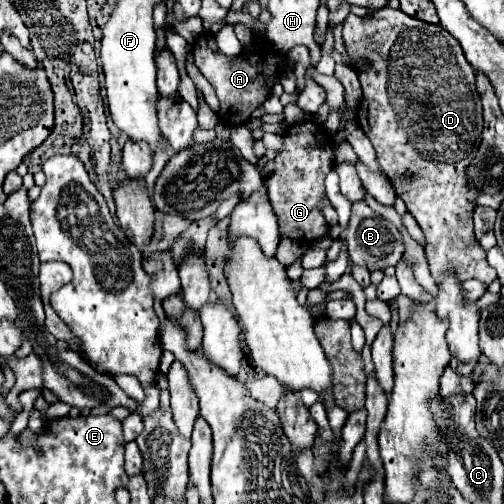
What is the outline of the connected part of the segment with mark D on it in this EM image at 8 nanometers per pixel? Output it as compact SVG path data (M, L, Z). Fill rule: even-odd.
M382 8L382 10L374 10L370 12L368 16L364 18L358 18L354 14L348 14L348 18L344 20L342 24L342 36L344 36L344 44L346 44L346 52L352 56L352 60L356 60L356 66L358 66L358 60L362 60L366 64L364 70L358 70L358 76L360 76L360 84L362 84L362 90L364 90L364 96L356 108L356 122L360 124L360 128L364 130L364 134L370 138L374 150L376 150L376 156L378 156L378 164L380 164L380 170L392 180L394 184L394 190L398 192L396 196L404 200L408 212L418 220L424 236L426 236L426 258L428 258L428 266L430 266L430 272L432 276L436 278L436 282L442 280L442 274L448 266L454 266L456 270L456 276L462 278L462 280L468 280L468 278L478 278L482 280L484 284L490 284L494 278L496 278L496 270L486 262L486 252L484 248L478 244L476 236L474 236L474 224L472 224L472 214L474 214L474 208L476 208L476 188L472 188L468 184L468 176L464 176L468 164L470 164L470 156L476 154L476 148L480 146L480 140L482 140L482 126L484 126L484 120L482 120L482 104L480 104L480 96L476 92L476 84L474 84L474 68L468 64L460 44L456 44L456 38L446 32L444 28L440 26L434 26L434 24L428 24L428 22L422 22L422 20L416 20L412 16L408 16L400 9ZM406 176L412 176L412 180L406 180Z

